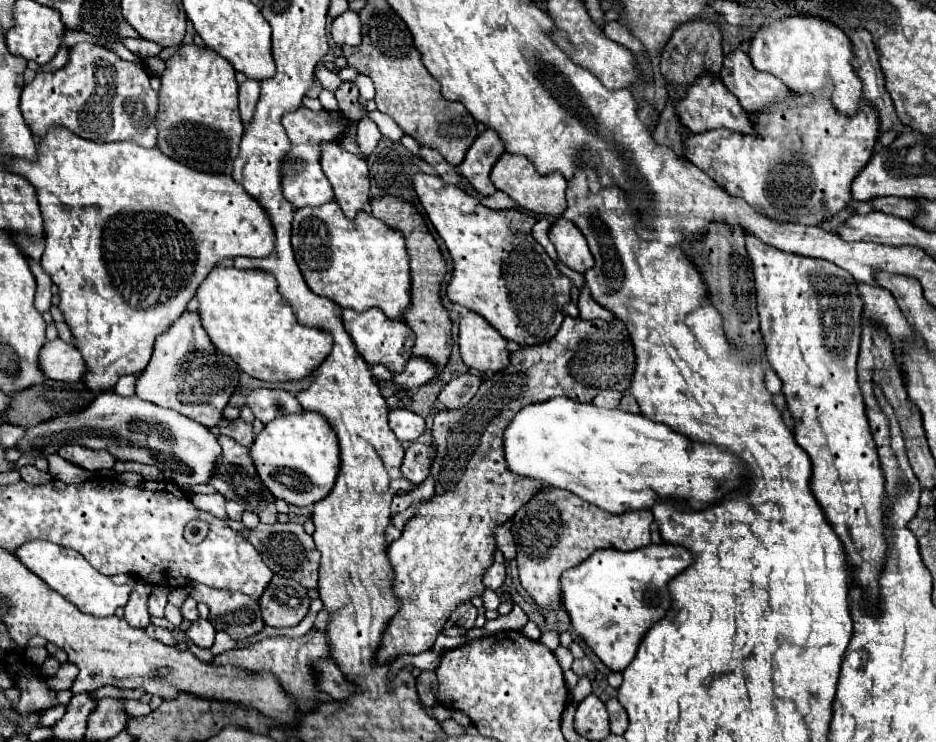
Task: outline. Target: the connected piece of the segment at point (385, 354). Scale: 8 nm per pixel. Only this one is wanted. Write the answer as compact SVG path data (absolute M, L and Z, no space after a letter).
M350 308L342 310L342 322L344 322L344 330L350 334L352 342L356 344L356 350L360 352L360 356L370 364L384 364L388 366L392 372L400 372L404 370L408 358L412 356L412 346L414 346L414 332L398 318L398 320L390 320L388 316L382 314L382 310L378 308L370 308L364 312L356 312Z

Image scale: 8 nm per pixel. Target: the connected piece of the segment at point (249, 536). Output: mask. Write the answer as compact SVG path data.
M260 522L256 528L242 528L244 538L260 552L262 560L266 562L266 566L280 576L288 576L296 582L300 582L302 586L310 588L318 588L318 564L320 564L320 554L314 546L314 540L310 534L304 532L304 528L300 524L294 522L274 522L274 524L264 524Z

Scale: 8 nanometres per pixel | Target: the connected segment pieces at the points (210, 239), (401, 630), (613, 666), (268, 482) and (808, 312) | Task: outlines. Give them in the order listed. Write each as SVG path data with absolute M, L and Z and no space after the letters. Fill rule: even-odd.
M50 126L50 130L36 138L36 158L24 160L24 158L4 158L4 168L26 178L34 188L40 202L42 218L44 218L44 254L42 254L42 266L50 274L52 282L60 290L60 310L66 318L66 324L70 326L74 334L74 344L84 356L84 362L88 366L86 372L86 386L90 390L110 390L110 386L116 384L116 380L124 374L140 374L152 356L154 340L168 330L180 314L186 312L186 304L194 296L200 282L206 278L206 274L222 260L222 258L236 258L236 256L250 256L250 258L264 258L274 250L274 230L270 224L268 214L258 206L258 202L246 194L242 186L232 182L230 176L224 174L204 174L196 172L188 166L182 166L180 162L174 162L166 154L162 154L158 148L142 148L132 142L92 142L86 138L80 138L66 130L64 126Z
M566 316L558 334L534 346L524 346L518 352L510 354L510 366L502 372L496 372L492 378L480 384L476 396L464 408L442 410L434 416L432 436L438 456L432 462L432 476L436 480L436 494L424 506L420 506L418 514L408 520L402 536L388 546L388 560L394 570L392 592L398 598L398 612L388 622L382 642L376 652L376 664L390 664L394 658L402 654L420 654L432 648L436 636L442 632L444 622L456 610L460 602L468 602L474 596L480 596L482 574L494 560L494 528L510 520L522 504L526 504L542 484L532 478L516 476L506 468L504 452L502 452L502 432L514 414L530 402L544 402L552 396L568 396L578 402L592 402L596 394L606 388L616 388L626 392L630 386L630 378L634 374L634 348L630 344L628 332L620 320L604 322L604 320L580 320Z
M650 544L632 552L602 548L562 574L562 606L572 620L574 632L590 650L610 670L622 672L632 662L642 634L670 608L668 582L690 564L692 556L682 546Z
M312 412L280 416L268 422L264 430L256 434L254 444L250 446L250 456L260 480L272 496L286 500L292 506L312 506L322 500L332 490L340 466L336 434L332 434L322 414Z
M746 234L746 250L754 270L760 332L766 346L766 358L782 380L782 392L786 396L788 410L796 420L794 438L812 460L812 492L816 494L816 500L822 506L828 522L844 544L848 564L852 566L852 582L864 586L864 590L876 598L878 574L882 570L886 552L886 540L882 534L882 502L886 490L878 450L870 432L866 406L856 376L862 334L862 302L856 290L856 280L846 270L828 260L782 252L774 246L766 246L758 238L752 238L752 234Z

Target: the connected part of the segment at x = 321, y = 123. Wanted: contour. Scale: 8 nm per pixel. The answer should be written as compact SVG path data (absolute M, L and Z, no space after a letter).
M300 106L296 112L290 112L282 118L282 124L286 128L286 134L292 142L290 152L284 158L282 164L282 192L284 198L294 204L294 208L304 208L304 206L322 206L324 202L330 202L334 198L332 186L328 178L324 176L320 168L320 144L324 142L334 142L338 136L346 130L346 118L342 114L316 114L304 106Z

